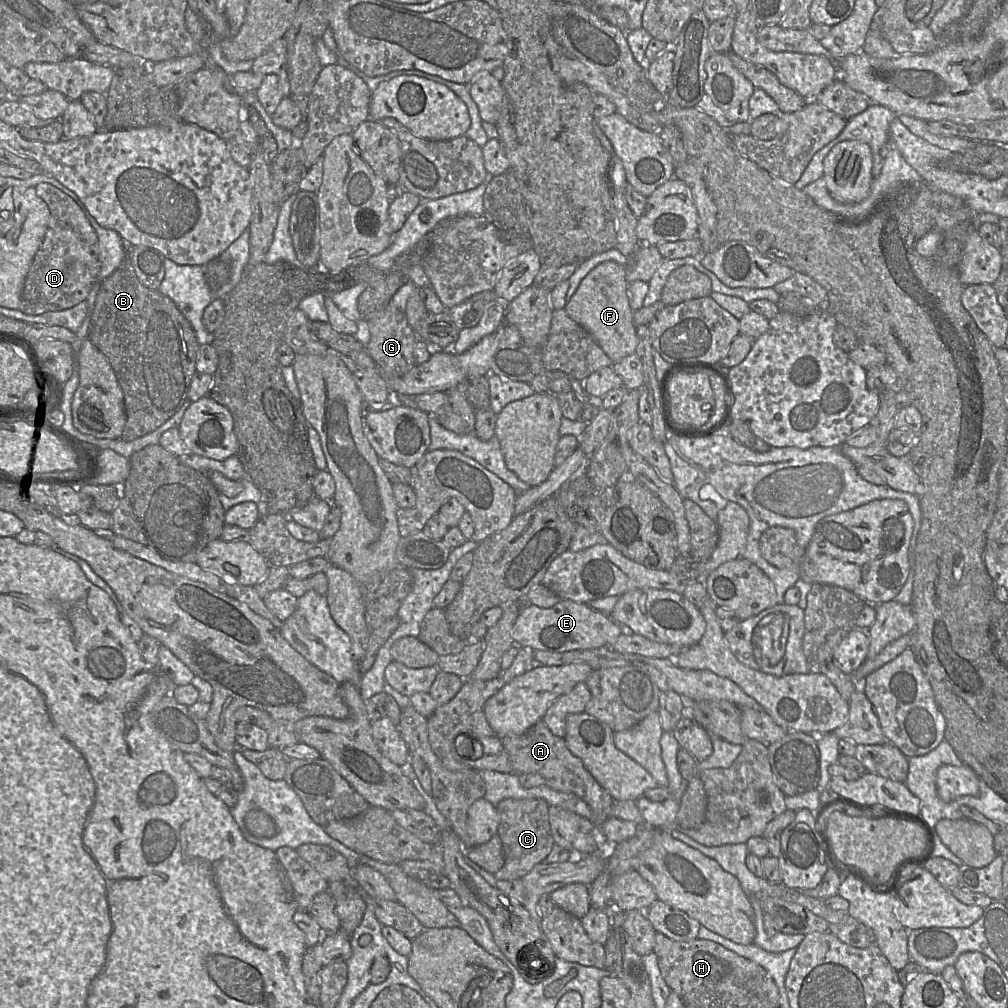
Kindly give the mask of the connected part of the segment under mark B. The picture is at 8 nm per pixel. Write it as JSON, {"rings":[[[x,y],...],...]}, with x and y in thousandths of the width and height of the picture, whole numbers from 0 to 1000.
{"rings":[[[127,245],[126,252],[123,258],[121,259],[121,261],[119,262],[119,264],[100,281],[99,287],[96,291],[94,302],[93,302],[93,307],[92,307],[91,316],[89,320],[89,326],[88,326],[88,333],[87,333],[87,335],[91,338],[91,340],[108,357],[112,367],[114,368],[117,379],[122,387],[123,401],[124,401],[124,408],[125,408],[125,420],[120,432],[120,436],[123,438],[133,437],[137,434],[143,433],[155,427],[157,424],[163,421],[170,413],[172,413],[178,407],[178,405],[182,402],[182,400],[186,396],[187,386],[188,386],[190,374],[192,370],[194,369],[193,361],[194,361],[194,356],[196,353],[196,348],[198,343],[194,337],[194,332],[189,321],[178,309],[174,301],[168,295],[159,291],[157,288],[151,288],[143,284],[138,279],[129,258],[128,246],[132,246],[132,245]]]}

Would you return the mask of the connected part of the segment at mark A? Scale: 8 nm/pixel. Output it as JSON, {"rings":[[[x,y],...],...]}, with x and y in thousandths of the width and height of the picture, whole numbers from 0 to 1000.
{"rings":[[[539,714],[531,717],[517,729],[499,731],[498,737],[505,749],[509,766],[513,767],[514,769],[522,767],[533,767],[541,773],[542,780],[556,786],[567,787],[576,792],[585,801],[587,805],[586,814],[591,818],[591,821],[595,816],[599,815],[605,811],[605,804],[609,797],[607,791],[595,780],[586,767],[580,762],[578,756],[565,746],[562,740],[560,732],[551,730]]]}

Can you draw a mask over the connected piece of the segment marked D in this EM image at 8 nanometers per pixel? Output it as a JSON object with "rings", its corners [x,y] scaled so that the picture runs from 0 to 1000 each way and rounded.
{"rings":[[[38,183],[35,188],[46,201],[50,216],[21,293],[19,308],[28,313],[68,307],[85,298],[101,264],[97,234],[78,203],[50,183]]]}

